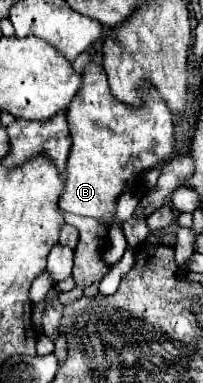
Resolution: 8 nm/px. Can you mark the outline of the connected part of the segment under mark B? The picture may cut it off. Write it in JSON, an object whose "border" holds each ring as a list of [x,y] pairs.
{"border":[[[96,62],[86,64],[82,72],[82,92],[74,96],[66,110],[72,148],[66,162],[66,180],[60,196],[60,208],[78,216],[104,218],[114,212],[114,200],[138,184],[142,170],[166,164],[174,150],[174,126],[170,108],[150,92],[146,108],[126,108],[114,100],[104,68]]]}

